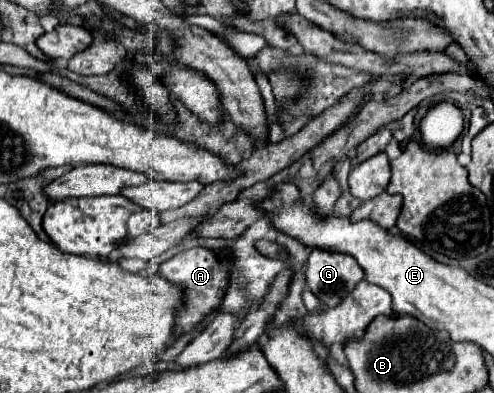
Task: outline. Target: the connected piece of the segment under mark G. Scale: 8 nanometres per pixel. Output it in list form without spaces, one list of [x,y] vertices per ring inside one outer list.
[[[314,249],[308,257],[306,285],[324,307],[340,305],[342,297],[348,297],[362,279],[364,273],[350,255]]]

